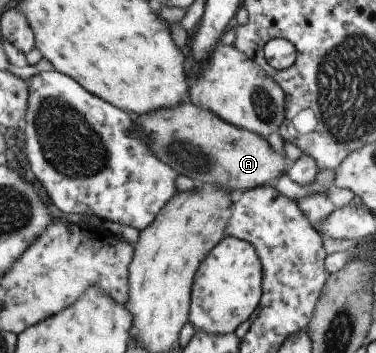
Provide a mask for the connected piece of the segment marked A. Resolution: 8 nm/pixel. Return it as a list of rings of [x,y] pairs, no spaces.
[[[184,100],[171,108],[159,108],[149,114],[132,116],[131,136],[141,138],[145,146],[154,152],[161,162],[167,162],[178,174],[175,178],[176,191],[189,191],[193,182],[199,184],[219,184],[221,190],[244,192],[255,186],[273,183],[289,167],[283,152],[275,152],[262,136],[253,134],[232,124],[223,122],[209,110],[195,106]]]

